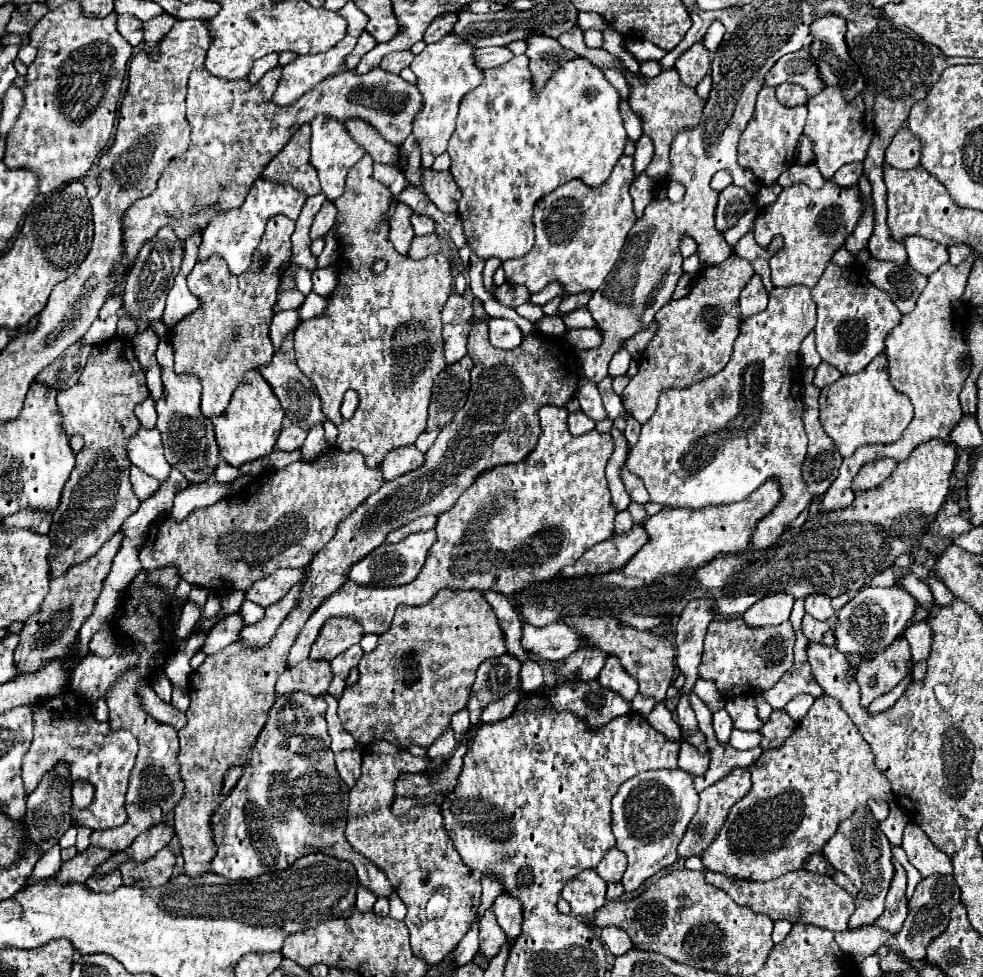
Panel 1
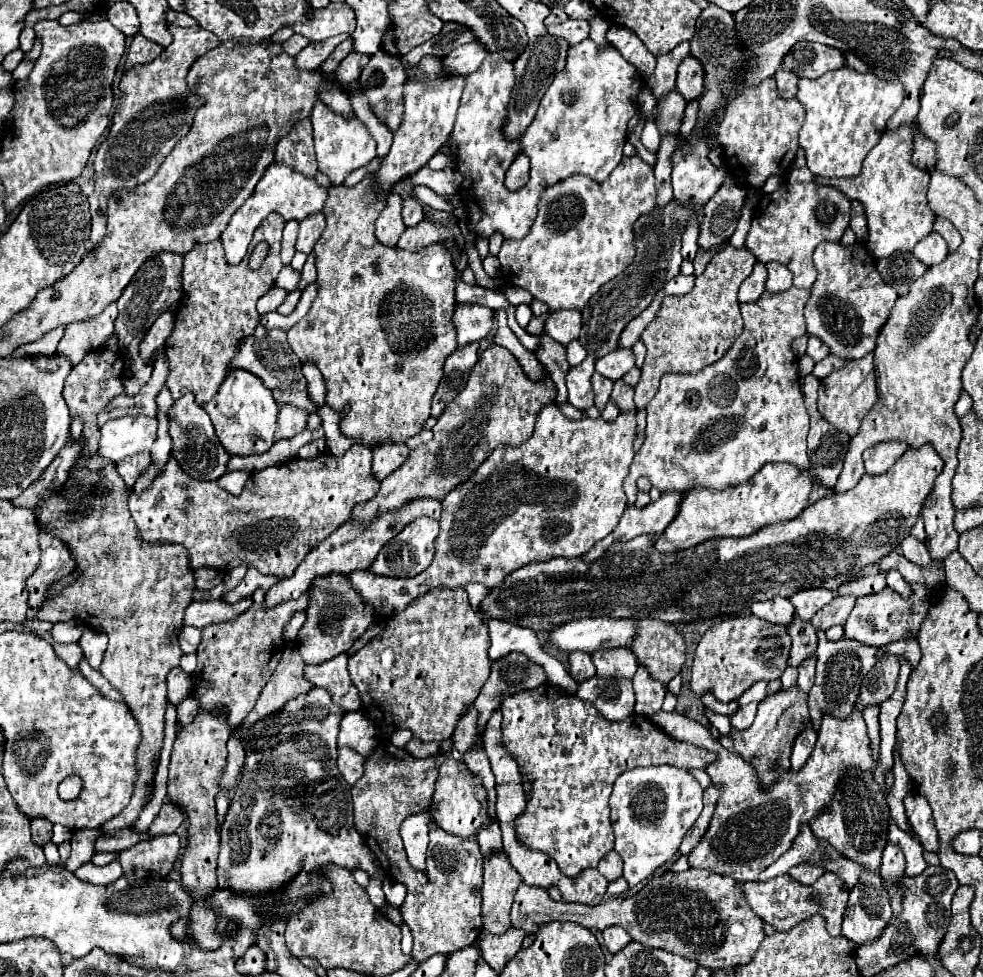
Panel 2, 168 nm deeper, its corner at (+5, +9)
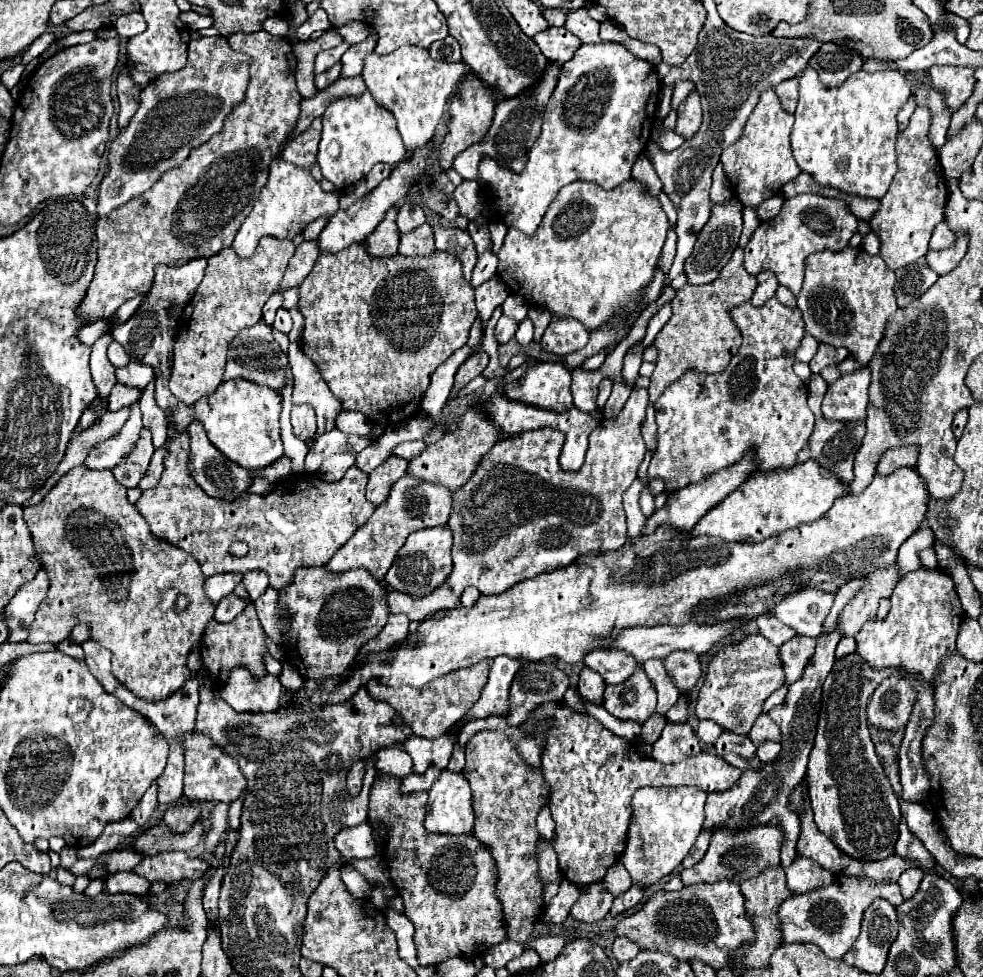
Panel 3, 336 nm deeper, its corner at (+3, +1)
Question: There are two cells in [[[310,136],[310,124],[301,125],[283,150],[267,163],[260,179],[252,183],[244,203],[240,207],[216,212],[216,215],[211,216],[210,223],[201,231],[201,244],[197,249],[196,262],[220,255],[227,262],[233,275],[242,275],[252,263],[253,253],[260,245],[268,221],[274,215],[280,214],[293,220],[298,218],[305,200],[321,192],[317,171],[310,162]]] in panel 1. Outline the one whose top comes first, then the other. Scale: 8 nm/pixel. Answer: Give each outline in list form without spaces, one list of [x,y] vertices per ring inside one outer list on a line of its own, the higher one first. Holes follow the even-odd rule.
[[[310,124],[301,125],[287,145],[271,158],[260,178],[295,188],[307,198],[321,192],[315,167],[310,162]]]
[[[260,178],[254,181],[245,201],[240,207],[216,212],[210,223],[202,230],[201,244],[196,253],[196,262],[202,262],[213,255],[220,255],[227,262],[233,275],[242,275],[252,263],[253,253],[260,245],[268,221],[274,215],[283,214],[296,220],[307,197],[295,188]]]

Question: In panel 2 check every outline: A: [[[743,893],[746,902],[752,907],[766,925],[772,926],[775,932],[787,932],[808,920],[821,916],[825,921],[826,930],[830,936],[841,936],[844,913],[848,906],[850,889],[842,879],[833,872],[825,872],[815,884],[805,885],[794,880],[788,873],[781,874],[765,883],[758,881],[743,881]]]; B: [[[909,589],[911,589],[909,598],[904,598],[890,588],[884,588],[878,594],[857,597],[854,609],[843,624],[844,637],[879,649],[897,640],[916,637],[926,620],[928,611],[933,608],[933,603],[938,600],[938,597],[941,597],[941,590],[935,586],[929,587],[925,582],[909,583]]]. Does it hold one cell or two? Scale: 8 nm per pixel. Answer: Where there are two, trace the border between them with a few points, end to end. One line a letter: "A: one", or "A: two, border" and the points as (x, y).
A: one
B: one

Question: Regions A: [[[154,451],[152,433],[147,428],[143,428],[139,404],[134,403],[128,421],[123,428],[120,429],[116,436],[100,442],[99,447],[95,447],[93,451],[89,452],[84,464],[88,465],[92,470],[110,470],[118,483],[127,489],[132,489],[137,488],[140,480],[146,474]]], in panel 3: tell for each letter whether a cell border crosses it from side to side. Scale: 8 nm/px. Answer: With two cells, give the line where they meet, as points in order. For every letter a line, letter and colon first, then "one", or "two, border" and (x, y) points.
A: two, border (143, 428), (134, 448), (110, 470)

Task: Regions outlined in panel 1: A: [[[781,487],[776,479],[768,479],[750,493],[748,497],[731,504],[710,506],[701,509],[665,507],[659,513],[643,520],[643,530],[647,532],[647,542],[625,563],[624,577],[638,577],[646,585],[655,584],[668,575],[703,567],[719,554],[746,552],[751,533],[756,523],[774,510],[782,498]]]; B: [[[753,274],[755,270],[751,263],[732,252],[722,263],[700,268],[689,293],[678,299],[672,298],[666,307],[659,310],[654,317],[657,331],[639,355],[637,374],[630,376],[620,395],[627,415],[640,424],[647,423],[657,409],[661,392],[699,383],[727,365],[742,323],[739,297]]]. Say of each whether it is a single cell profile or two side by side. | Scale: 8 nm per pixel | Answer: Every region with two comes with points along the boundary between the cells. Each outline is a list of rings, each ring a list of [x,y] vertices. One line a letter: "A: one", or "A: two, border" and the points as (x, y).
A: one
B: one

